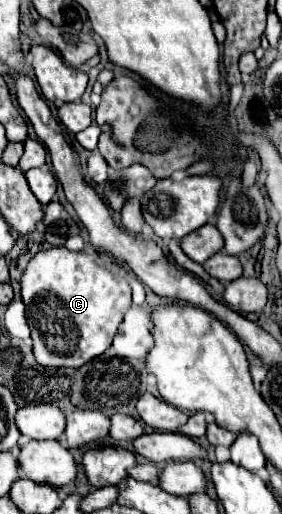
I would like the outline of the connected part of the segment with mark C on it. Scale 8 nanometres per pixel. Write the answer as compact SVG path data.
M51 247L39 251L21 277L21 295L33 339L33 353L43 367L79 367L101 355L113 341L127 309L131 307L131 287L121 273L121 265L105 261L97 251L69 251Z

